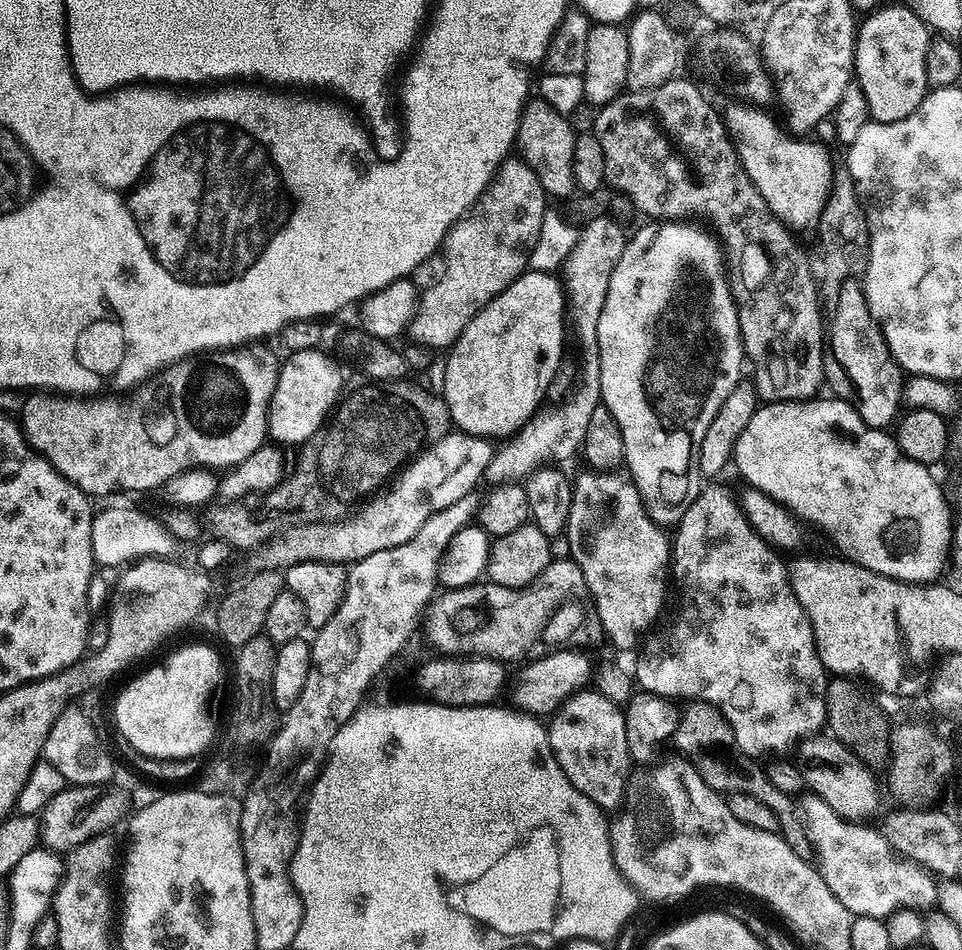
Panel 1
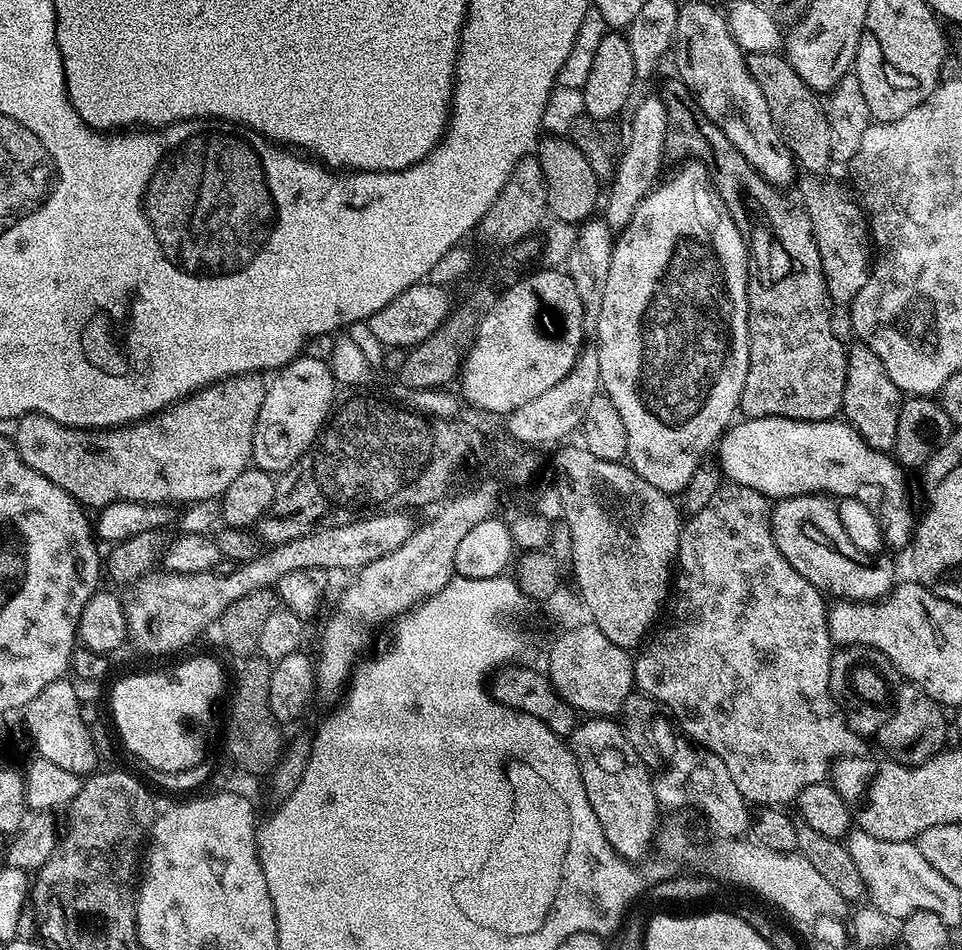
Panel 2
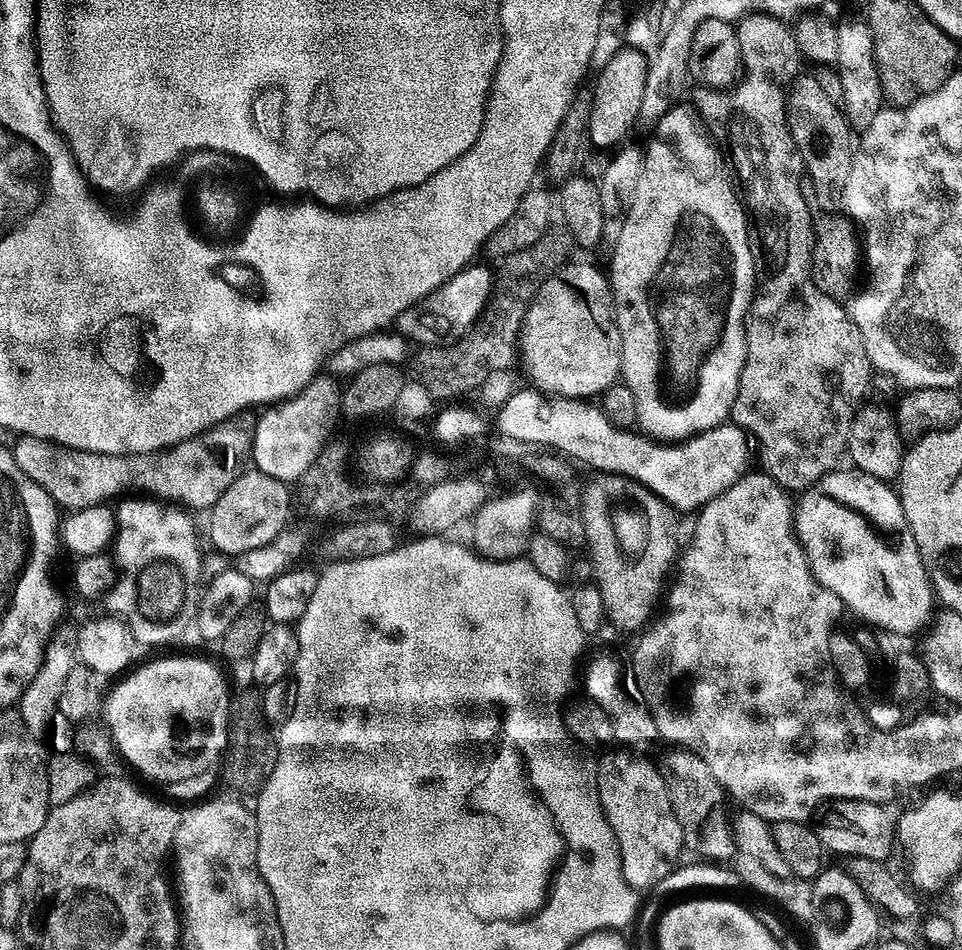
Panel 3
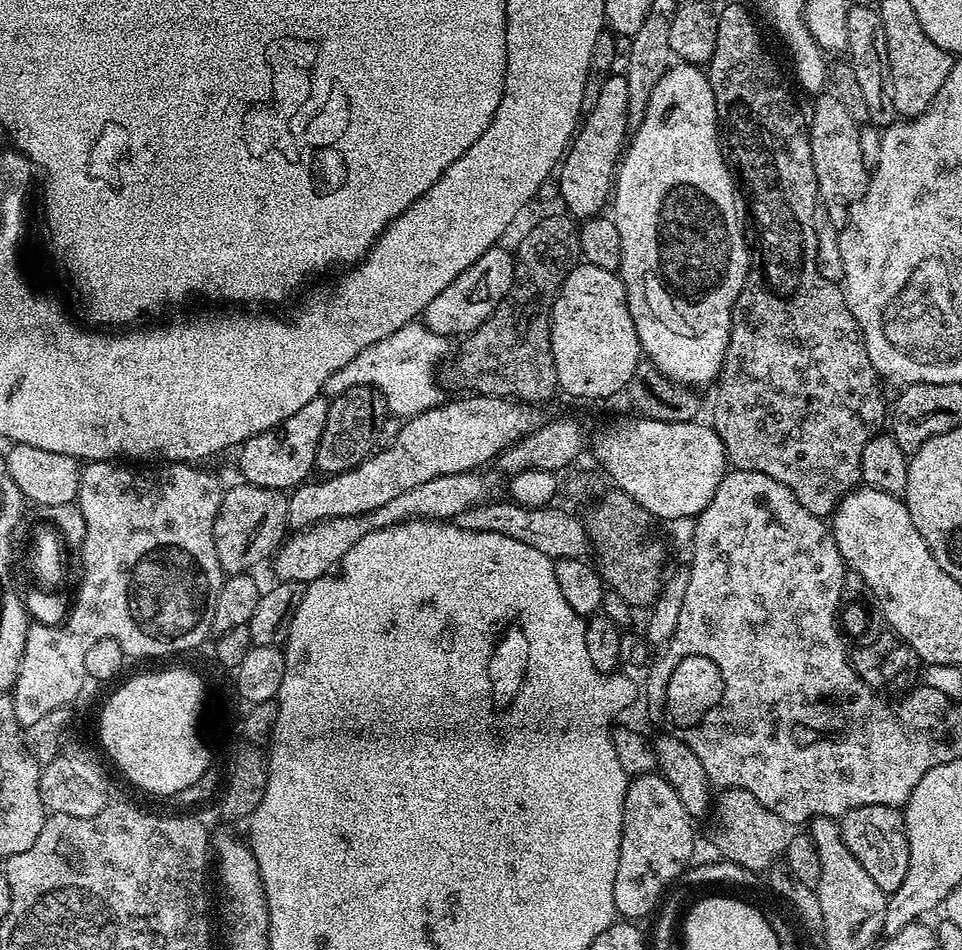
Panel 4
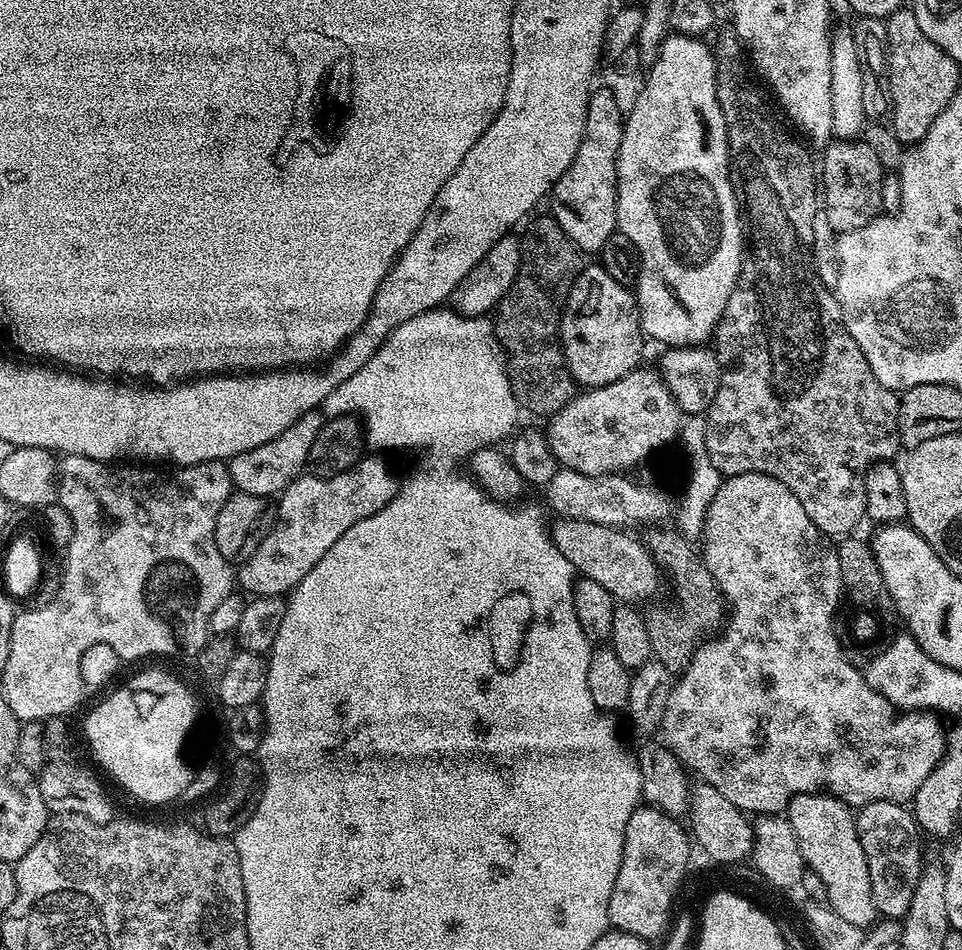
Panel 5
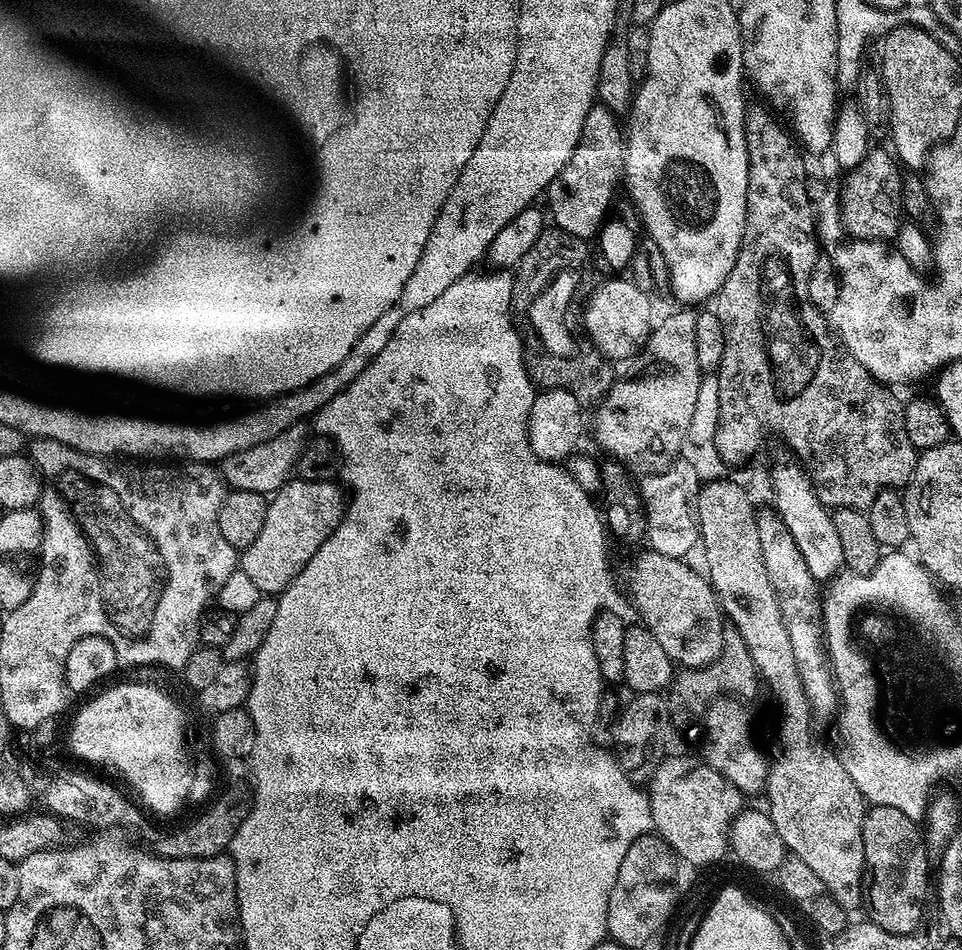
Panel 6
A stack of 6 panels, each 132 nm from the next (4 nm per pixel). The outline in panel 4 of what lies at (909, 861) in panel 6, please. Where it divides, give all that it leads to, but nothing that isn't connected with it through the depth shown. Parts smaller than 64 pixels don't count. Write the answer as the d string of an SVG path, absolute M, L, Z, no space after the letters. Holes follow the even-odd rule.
M858 806L844 813L838 820L842 842L846 842L846 850L862 862L866 874L878 882L885 894L891 894L902 886L902 878L906 878L908 865L908 843L904 818L900 808L890 806Z

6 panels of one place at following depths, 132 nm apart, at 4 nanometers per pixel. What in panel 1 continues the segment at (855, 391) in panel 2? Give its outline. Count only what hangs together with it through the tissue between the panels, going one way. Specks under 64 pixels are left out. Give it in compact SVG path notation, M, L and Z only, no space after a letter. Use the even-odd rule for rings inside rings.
M856 278L845 281L838 290L836 303L831 305L830 312L832 324L830 320L826 328L826 344L830 349L830 356L838 360L853 383L855 403L862 422L866 422L866 426L871 428L887 429L901 411L906 376L890 354L880 323L872 316L863 283Z

